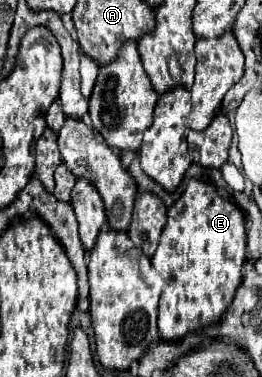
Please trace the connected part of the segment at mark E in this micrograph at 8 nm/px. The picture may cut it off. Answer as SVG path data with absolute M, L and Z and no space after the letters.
M190 179L180 199L168 209L168 223L162 231L158 249L152 257L156 271L164 273L168 283L160 297L158 307L158 331L164 341L178 341L188 331L212 325L230 307L234 293L242 281L242 265L246 261L246 231L244 215L230 197L220 197L218 189L210 183Z

